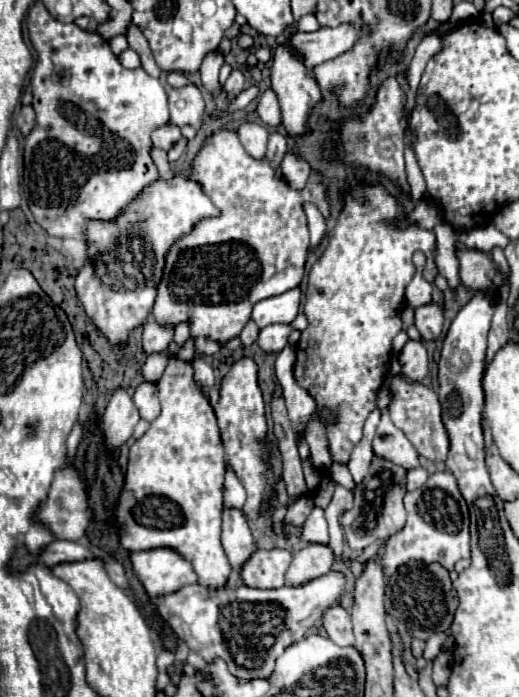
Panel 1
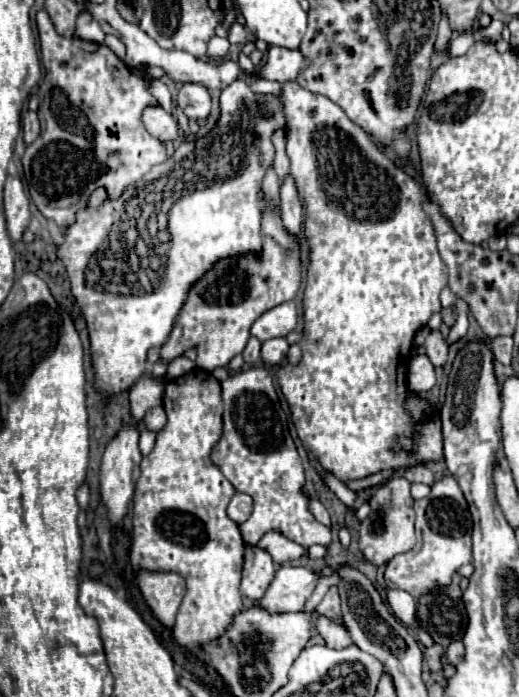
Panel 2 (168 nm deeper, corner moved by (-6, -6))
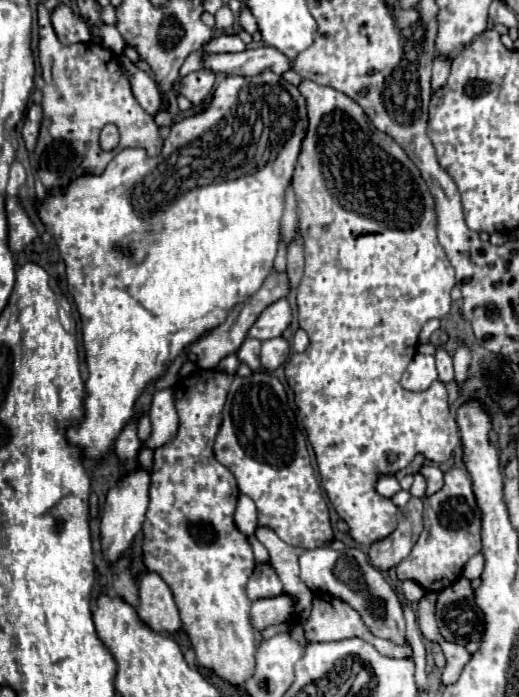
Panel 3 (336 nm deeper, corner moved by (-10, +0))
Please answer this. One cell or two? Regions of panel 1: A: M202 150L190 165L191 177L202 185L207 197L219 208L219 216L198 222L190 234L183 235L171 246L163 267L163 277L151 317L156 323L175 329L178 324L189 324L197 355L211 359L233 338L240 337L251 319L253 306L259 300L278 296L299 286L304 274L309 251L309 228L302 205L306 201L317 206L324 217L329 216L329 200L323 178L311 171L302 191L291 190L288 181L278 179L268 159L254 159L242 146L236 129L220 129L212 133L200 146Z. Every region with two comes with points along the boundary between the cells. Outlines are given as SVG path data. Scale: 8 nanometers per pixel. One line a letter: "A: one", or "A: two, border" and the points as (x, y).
A: one

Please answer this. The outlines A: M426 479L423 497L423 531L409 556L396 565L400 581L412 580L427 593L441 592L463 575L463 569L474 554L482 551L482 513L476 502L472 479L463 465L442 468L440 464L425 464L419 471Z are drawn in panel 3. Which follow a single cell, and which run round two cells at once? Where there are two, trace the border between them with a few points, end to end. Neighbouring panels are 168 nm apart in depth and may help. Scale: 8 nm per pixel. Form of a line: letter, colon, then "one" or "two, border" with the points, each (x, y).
A: two, border (444, 468), (442, 471), (443, 485), (440, 489), (425, 497)

